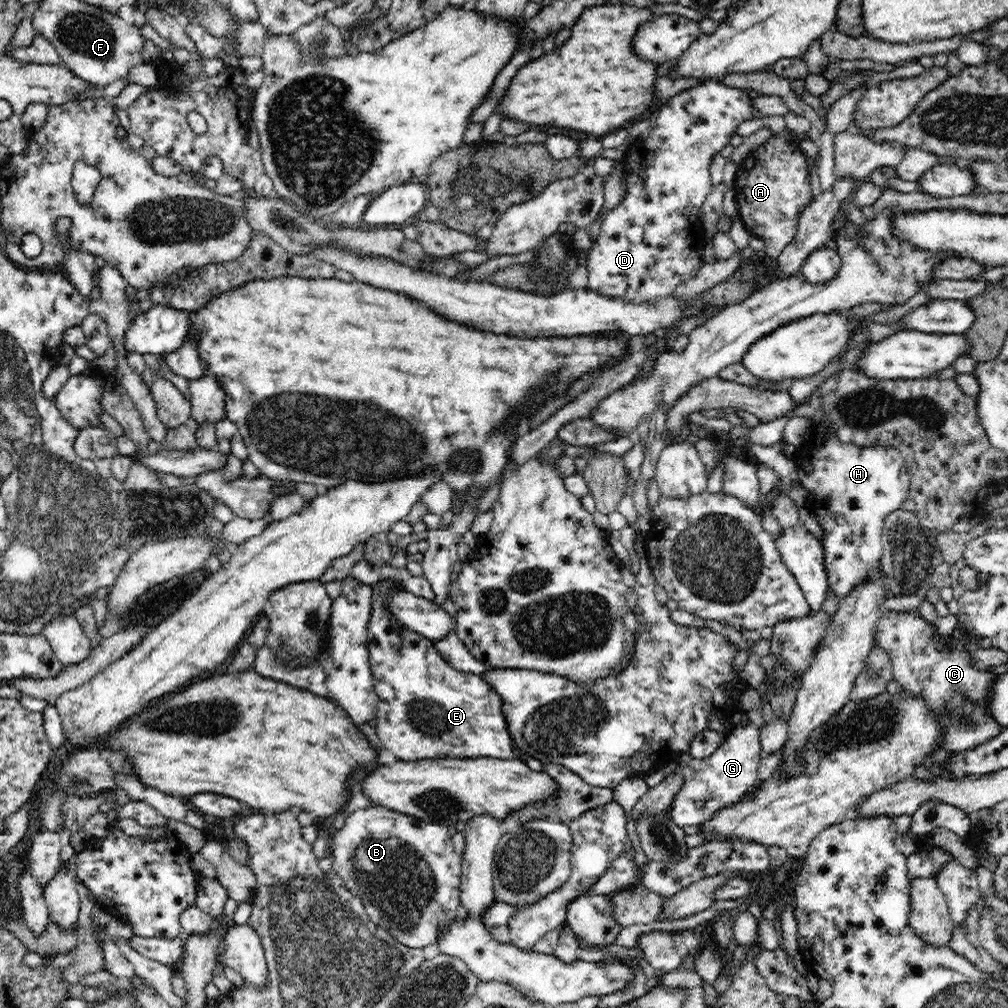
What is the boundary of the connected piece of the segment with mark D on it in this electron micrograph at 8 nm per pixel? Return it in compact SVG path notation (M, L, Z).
M714 80L707 81L706 83L700 82L694 87L677 93L667 99L664 104L661 104L656 112L649 114L648 120L651 123L651 131L648 136L643 137L644 142L642 142L642 146L644 146L644 150L640 150L636 156L631 154L628 156L628 160L623 160L624 176L626 176L625 194L620 203L604 215L601 226L602 231L590 249L590 254L587 256L586 268L588 270L588 283L586 288L595 293L600 293L602 296L622 297L624 301L654 301L657 300L658 297L674 295L676 286L680 286L682 282L686 282L688 278L692 278L694 274L698 274L698 270L704 265L701 254L703 252L701 243L704 234L699 222L699 212L706 196L711 192L714 185L711 181L711 160L720 154L719 152L722 148L728 146L730 137L737 134L736 130L738 130L738 126L742 122L758 118L758 113L754 111L751 100L752 98L750 98L744 90L740 88L730 88Z

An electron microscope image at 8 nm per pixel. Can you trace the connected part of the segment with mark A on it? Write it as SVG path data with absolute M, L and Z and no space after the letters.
M767 135L763 145L748 153L748 156L737 163L737 171L733 182L734 200L738 207L738 215L744 226L750 231L752 236L760 238L765 244L763 256L769 259L776 259L780 256L783 248L786 248L794 240L797 233L798 214L808 205L812 195L810 187L810 175L808 158L799 147L787 141L782 135Z

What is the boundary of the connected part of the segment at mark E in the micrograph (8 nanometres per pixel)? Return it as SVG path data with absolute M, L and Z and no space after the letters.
M390 577L385 579L378 580L373 586L373 596L372 596L372 612L369 617L368 622L368 652L369 652L369 663L370 668L372 669L373 676L373 685L380 702L378 702L377 712L375 714L376 725L375 729L378 734L378 745L382 749L390 750L392 754L395 754L400 760L403 761L415 761L422 759L478 759L478 758L490 758L490 759L504 759L514 758L514 746L515 738L512 738L510 733L510 727L508 727L508 721L506 720L506 715L504 715L504 708L502 696L495 691L492 685L488 684L486 680L483 679L481 675L468 673L460 671L459 669L452 668L446 659L438 651L438 648L435 647L433 641L430 641L425 636L422 636L420 633L412 631L410 628L407 628L406 625L400 623L394 613L389 610L387 603L389 602L389 597L398 593L399 591L406 592L404 588L404 581L396 581Z

